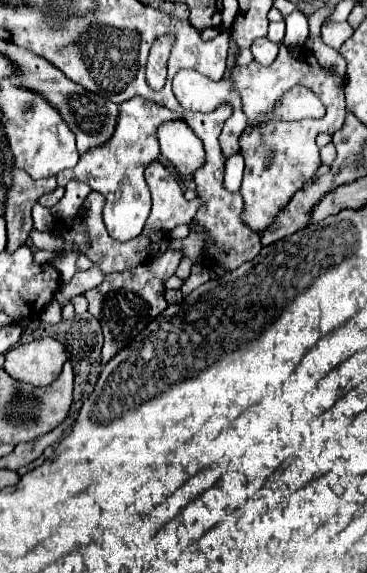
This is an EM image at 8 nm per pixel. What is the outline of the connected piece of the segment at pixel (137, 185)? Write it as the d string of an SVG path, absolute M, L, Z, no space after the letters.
M131 97L119 105L119 117L115 133L107 143L95 147L89 153L83 153L79 163L73 169L57 173L57 185L65 187L71 179L87 183L93 191L103 193L106 198L106 210L103 210L103 220L109 235L117 241L129 241L143 231L143 225L149 217L151 209L151 195L144 178L145 167L157 159L159 143L155 137L157 127L163 121L179 119L177 113L151 103L143 97Z

